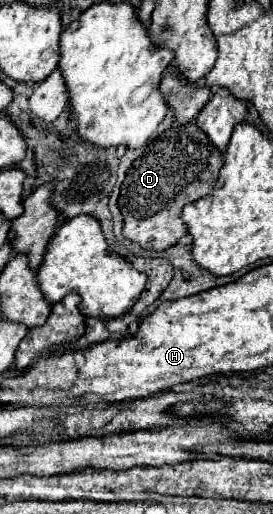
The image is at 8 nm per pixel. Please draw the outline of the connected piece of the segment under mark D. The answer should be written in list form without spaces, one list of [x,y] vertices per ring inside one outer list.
[[[194,122],[168,128],[148,140],[148,144],[142,146],[142,154],[128,168],[120,188],[118,206],[124,216],[122,236],[152,252],[174,246],[186,234],[186,226],[180,218],[182,208],[214,188],[220,166],[222,154],[204,132],[198,132]]]

